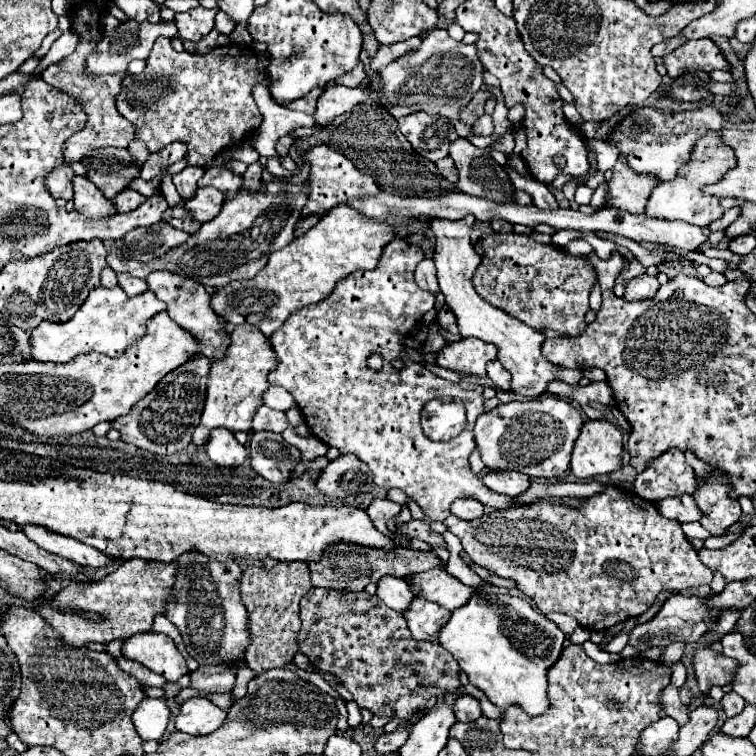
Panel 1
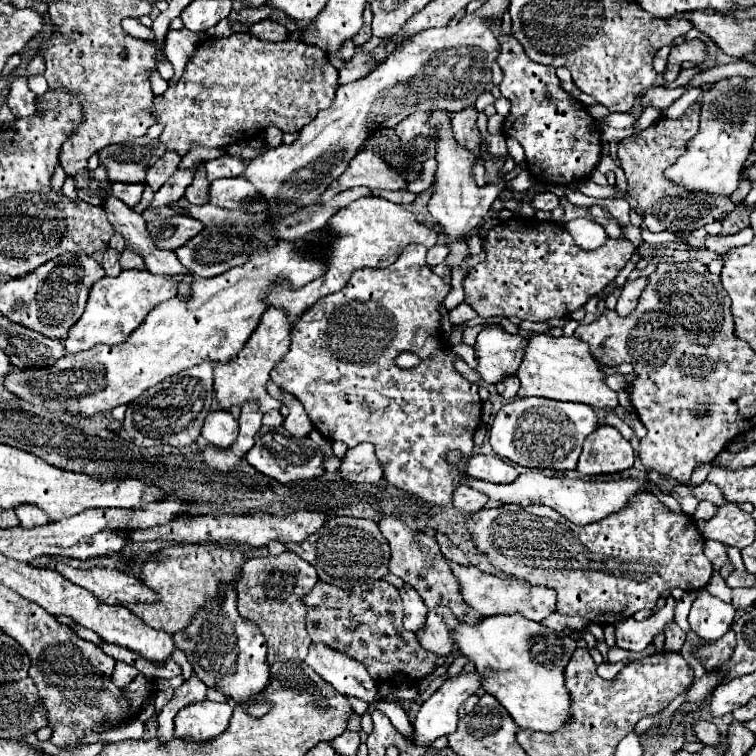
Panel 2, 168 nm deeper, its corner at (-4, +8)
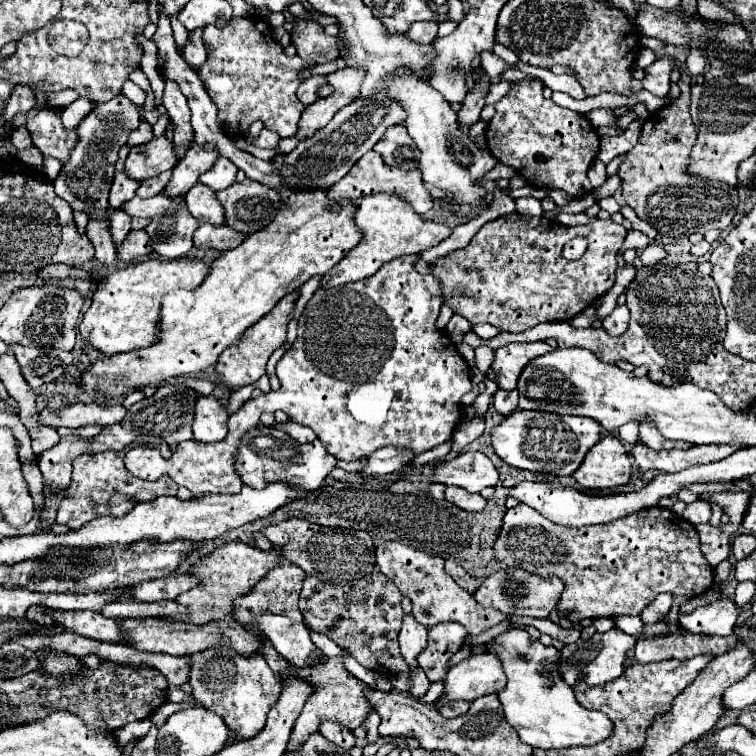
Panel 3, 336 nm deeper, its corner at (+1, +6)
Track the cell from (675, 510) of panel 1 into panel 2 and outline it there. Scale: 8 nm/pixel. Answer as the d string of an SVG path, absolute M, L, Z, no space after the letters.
M699 502L693 518L695 520L701 520L701 518L703 520L709 520L713 514L715 514L715 504L711 504L711 502Z

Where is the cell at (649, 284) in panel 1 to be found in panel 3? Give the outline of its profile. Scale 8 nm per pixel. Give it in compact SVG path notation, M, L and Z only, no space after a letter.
M616 306L614 312L602 320L602 328L610 334L610 336L620 336L626 332L628 328L628 318L630 312L626 310L626 306Z

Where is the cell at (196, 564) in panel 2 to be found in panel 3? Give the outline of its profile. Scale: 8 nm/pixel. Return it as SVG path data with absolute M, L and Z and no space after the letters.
M228 542L220 548L216 548L214 554L206 556L190 572L194 578L200 580L200 586L180 594L180 598L176 600L178 604L182 604L190 610L190 618L168 618L168 620L174 620L174 622L192 620L194 624L208 624L208 622L230 616L236 596L244 596L246 592L250 592L250 588L256 586L258 580L262 580L272 568L276 568L280 564L280 556L282 554L276 548L270 548L268 552L264 552L264 550L258 550L254 546L240 544L240 542Z

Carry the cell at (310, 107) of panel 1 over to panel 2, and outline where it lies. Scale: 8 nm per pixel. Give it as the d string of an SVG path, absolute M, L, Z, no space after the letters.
M235 32L229 38L213 38L211 42L201 44L189 58L183 76L175 84L169 84L165 94L155 96L151 114L165 126L159 142L167 146L167 150L177 150L185 156L191 146L223 148L227 144L249 140L271 124L283 132L301 130L317 116L319 110L331 106L337 90L337 78L337 70L329 64L327 54L321 48L295 40L267 42L249 32Z

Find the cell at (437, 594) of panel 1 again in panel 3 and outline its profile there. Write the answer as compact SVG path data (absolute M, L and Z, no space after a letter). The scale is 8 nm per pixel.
M510 566L506 570L490 574L480 588L476 590L474 598L478 604L486 608L502 610L504 614L520 614L520 616L532 616L532 618L548 618L554 606L560 600L560 594L564 590L564 582L560 578L542 578L536 574L530 574L522 570L520 566Z

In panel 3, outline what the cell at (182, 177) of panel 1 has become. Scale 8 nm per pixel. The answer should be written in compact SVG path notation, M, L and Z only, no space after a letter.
M196 184L188 194L186 194L186 204L190 214L200 220L208 222L214 226L224 226L224 208L216 198L216 192L210 190L208 186Z

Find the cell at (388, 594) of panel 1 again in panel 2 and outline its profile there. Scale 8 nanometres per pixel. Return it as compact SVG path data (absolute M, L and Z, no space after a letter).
M405 584L401 590L401 600L403 600L403 608L405 608L405 618L403 618L403 626L411 632L417 632L423 624L425 624L425 616L427 616L427 606L423 604L423 598L415 592L415 588L411 588L409 584Z

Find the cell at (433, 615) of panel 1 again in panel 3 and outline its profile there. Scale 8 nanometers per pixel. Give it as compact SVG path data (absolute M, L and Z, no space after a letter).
M444 622L442 626L428 630L428 648L418 656L418 664L422 666L430 682L446 678L448 662L452 654L456 654L464 646L466 634L466 628L454 622Z

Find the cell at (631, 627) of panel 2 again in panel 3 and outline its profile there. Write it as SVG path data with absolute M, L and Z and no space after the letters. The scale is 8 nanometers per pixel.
M612 628L604 634L596 632L594 636L590 636L588 640L578 640L574 644L566 644L562 650L560 650L560 666L558 666L558 672L562 676L562 680L574 688L580 680L584 680L588 686L596 686L596 684L602 684L602 682L608 682L608 680L614 680L618 678L622 672L624 672L624 660L626 660L626 652L630 652L632 648L636 646L636 638L618 630L618 628Z

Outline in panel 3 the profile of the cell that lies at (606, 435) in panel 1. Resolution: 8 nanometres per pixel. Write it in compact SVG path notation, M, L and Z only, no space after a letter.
M614 436L602 438L572 476L584 490L606 490L628 484L632 464L622 440Z

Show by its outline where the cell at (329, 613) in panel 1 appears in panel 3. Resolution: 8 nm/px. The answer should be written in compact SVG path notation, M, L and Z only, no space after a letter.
M378 570L344 586L334 586L322 582L320 578L306 576L300 592L300 612L310 630L322 632L332 638L364 668L386 674L406 672L406 662L402 662L398 648L398 632L404 618L400 602L400 590Z

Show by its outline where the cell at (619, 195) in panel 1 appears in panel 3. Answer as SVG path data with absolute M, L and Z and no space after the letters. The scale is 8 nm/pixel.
M682 74L678 80L678 86L682 90L680 98L672 100L668 106L664 106L656 112L650 112L648 120L642 126L638 144L628 154L624 154L624 162L620 164L620 170L618 170L618 174L622 178L622 196L626 200L626 204L636 212L638 218L646 220L662 236L668 236L668 238L688 238L694 232L708 232L712 228L724 230L732 222L736 208L738 208L738 188L732 186L732 192L730 192L730 186L724 182L716 182L716 180L706 182L702 178L688 174L690 150L696 144L696 136L698 136L698 132L690 120L690 112L688 112L690 84L692 84L692 76Z

